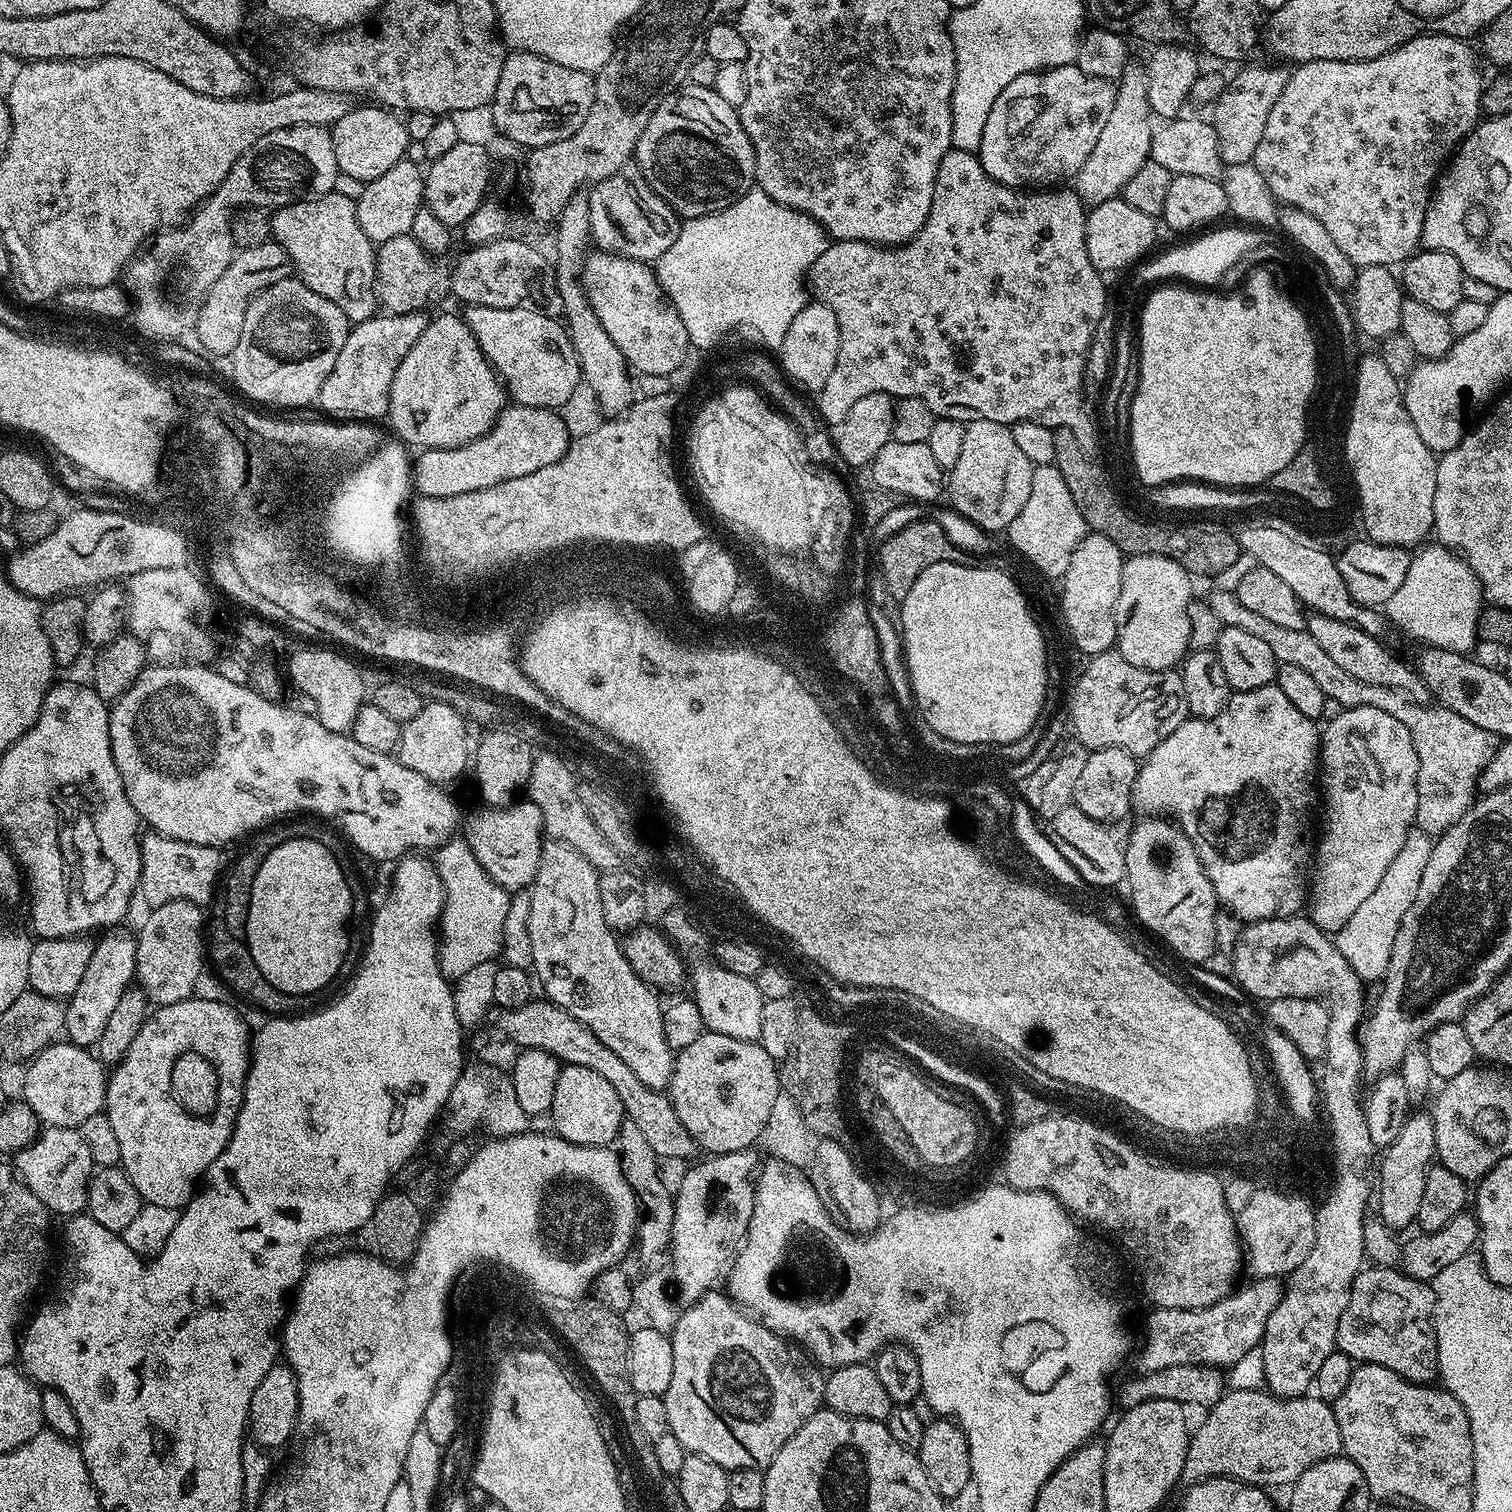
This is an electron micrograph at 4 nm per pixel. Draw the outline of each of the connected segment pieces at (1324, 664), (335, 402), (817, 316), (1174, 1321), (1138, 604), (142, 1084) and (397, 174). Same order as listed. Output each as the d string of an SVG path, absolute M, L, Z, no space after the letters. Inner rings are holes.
M1209 591L1206 602L1210 610L1218 617L1218 622L1225 628L1246 630L1256 637L1262 638L1270 650L1274 650L1274 658L1280 664L1299 666L1306 674L1314 677L1314 683L1322 690L1329 701L1337 700L1341 709L1370 706L1378 710L1386 710L1386 714L1394 714L1406 730L1410 730L1410 739L1414 741L1414 750L1418 754L1418 810L1415 827L1427 832L1435 838L1445 832L1462 814L1466 814L1478 796L1476 783L1480 772L1490 762L1498 747L1498 737L1490 730L1482 730L1482 726L1474 726L1474 722L1466 722L1462 714L1454 714L1454 710L1437 706L1435 703L1415 704L1403 692L1386 686L1370 686L1366 682L1358 682L1358 678L1350 678L1346 670L1342 670L1330 659L1310 638L1306 630L1289 630L1261 618L1246 610L1242 602L1236 600L1235 592Z
M407 312L401 316L384 314L355 325L349 331L346 342L342 342L342 350L338 350L338 362L334 362L334 370L330 370L326 382L322 382L318 397L318 405L324 411L321 413L359 422L376 420L379 416L380 419L387 417L394 370L398 370L410 346L418 342L428 321L429 317L424 312Z
M805 302L802 310L798 310L794 317L794 322L790 322L786 338L782 338L782 346L778 349L778 363L793 385L799 386L805 393L819 393L834 370L834 362L838 362L839 341L838 318L834 318L834 310L819 302Z
M1261 1276L1250 1281L1252 1283L1243 1287L1241 1285L1238 1289L1235 1289L1230 1295L1224 1298L1221 1302L1216 1302L1212 1306L1202 1307L1198 1310L1174 1310L1173 1308L1156 1308L1152 1310L1146 1320L1146 1326L1144 1328L1144 1344L1142 1350L1138 1356L1138 1367L1140 1372L1153 1372L1154 1370L1164 1370L1169 1366L1180 1365L1206 1365L1208 1367L1226 1368L1230 1364L1234 1364L1240 1361L1252 1348L1259 1347L1259 1344L1263 1341L1265 1324L1269 1320L1270 1314L1274 1312L1278 1302L1284 1297L1284 1290L1286 1287L1285 1279L1281 1276Z
M1128 556L1122 566L1122 586L1116 603L1115 651L1130 662L1155 672L1175 669L1189 651L1188 606L1194 599L1193 577L1165 556Z
M189 998L173 1004L161 1004L145 1020L142 1030L138 1030L138 1038L130 1045L130 1050L120 1059L119 1064L111 1069L108 1077L108 1089L104 1099L104 1112L110 1118L110 1127L118 1138L120 1151L119 1167L128 1175L128 1181L138 1190L141 1201L154 1206L170 1206L180 1210L192 1199L198 1188L198 1181L207 1172L208 1167L222 1154L222 1150L230 1142L232 1129L236 1127L236 1115L240 1103L244 1100L244 1079L248 1077L250 1063L250 1028L244 1025L244 1020L228 1004L220 1000L196 1000Z
M408 159L399 160L382 178L374 178L364 185L362 198L356 201L356 217L358 226L362 226L362 234L370 238L373 245L379 246L390 242L390 238L407 236L414 226L414 214L424 204L424 172L421 165Z

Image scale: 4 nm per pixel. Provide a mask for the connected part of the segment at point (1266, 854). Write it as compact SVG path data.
M1275 682L1266 686L1258 686L1258 690L1233 692L1226 706L1212 720L1189 718L1174 730L1150 755L1143 757L1139 765L1134 790L1132 791L1133 809L1140 814L1163 814L1171 818L1188 836L1188 840L1196 848L1198 858L1204 864L1210 882L1216 891L1217 901L1241 922L1253 920L1274 920L1281 916L1294 916L1305 907L1306 897L1310 892L1310 865L1314 860L1314 828L1312 832L1312 807L1318 804L1318 749L1322 732L1317 721L1306 718L1290 703L1286 694Z

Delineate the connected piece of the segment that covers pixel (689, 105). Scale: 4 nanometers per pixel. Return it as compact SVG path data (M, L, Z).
M688 82L671 92L658 110L650 114L650 122L646 122L646 130L642 130L634 153L634 162L640 167L650 190L654 190L654 194L665 200L684 220L721 212L749 192L756 179L754 146L742 126L737 105L716 91L715 87L703 88Z

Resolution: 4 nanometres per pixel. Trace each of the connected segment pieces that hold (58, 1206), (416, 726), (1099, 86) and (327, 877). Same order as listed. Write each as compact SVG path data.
M45 1127L27 1148L15 1153L14 1171L30 1194L48 1207L49 1213L71 1218L87 1209L88 1184L92 1181L94 1165L77 1129Z
M437 700L425 703L424 709L414 718L403 721L400 729L400 746L398 749L398 759L402 766L414 770L417 774L422 774L422 778L432 780L441 786L448 786L451 780L456 780L464 772L464 767L470 764L470 744L468 748L469 725L464 717L458 714L450 706L446 706Z
M1075 64L1027 72L990 106L990 118L978 137L978 155L982 170L994 182L1017 190L1029 186L1056 186L1067 176L1075 177L1090 158L1090 150L1098 143L1110 110L1114 110L1116 84L1110 80L1088 76Z
M287 840L272 848L262 866L258 866L244 936L258 970L262 970L270 986L291 997L323 993L324 987L339 974L344 964L344 955L348 952L347 924L350 924L351 914L351 888L334 854L313 840Z

